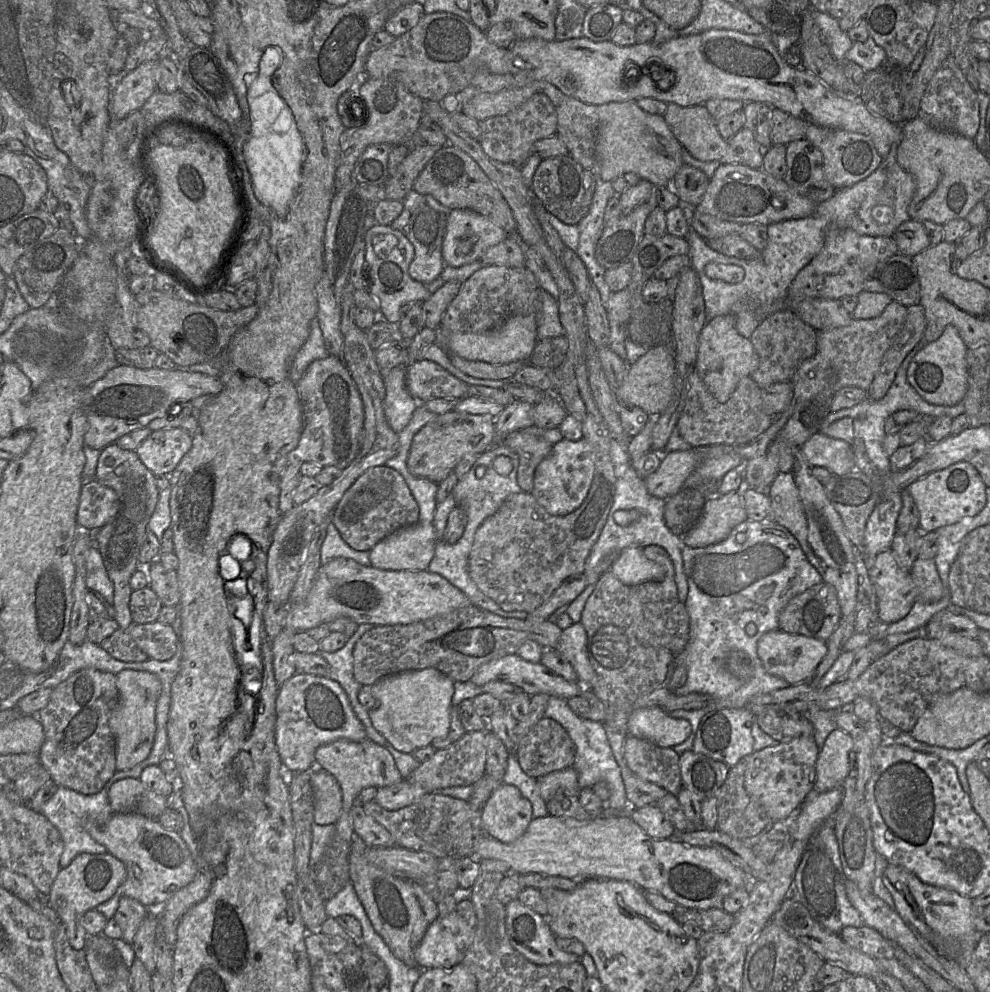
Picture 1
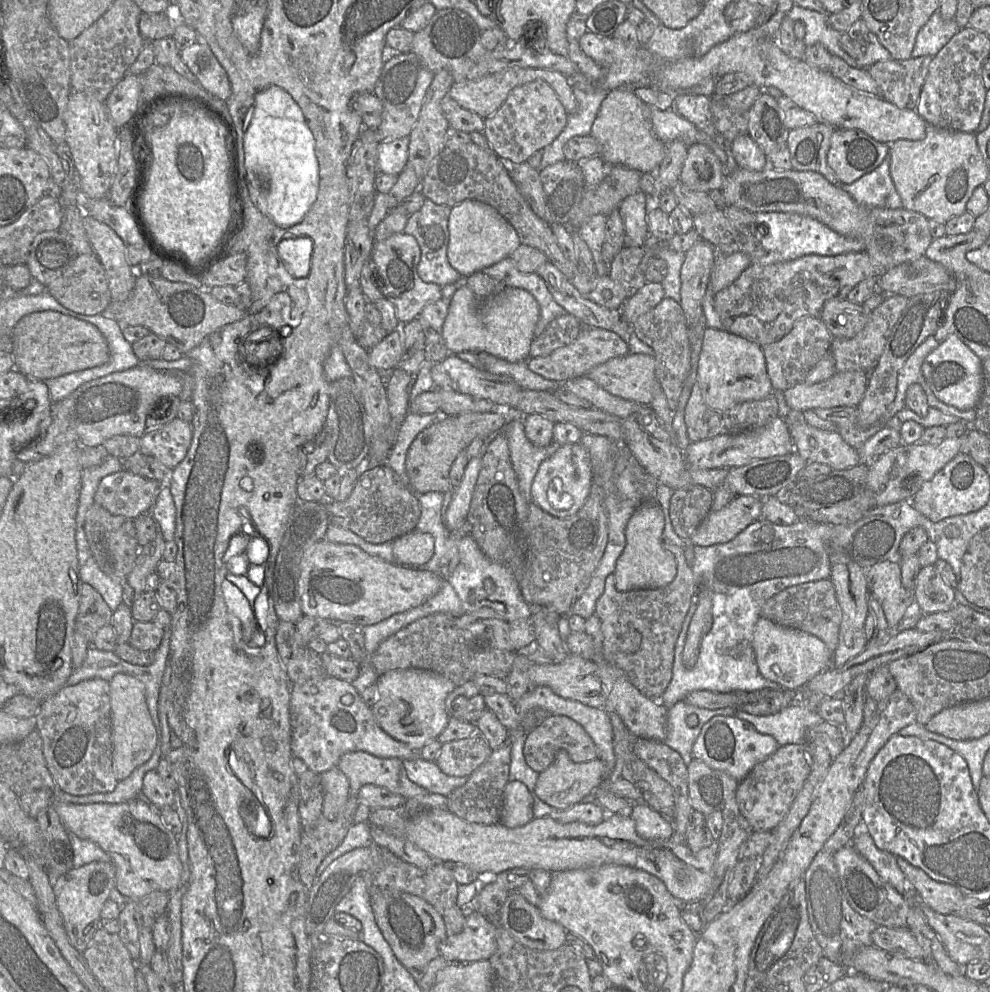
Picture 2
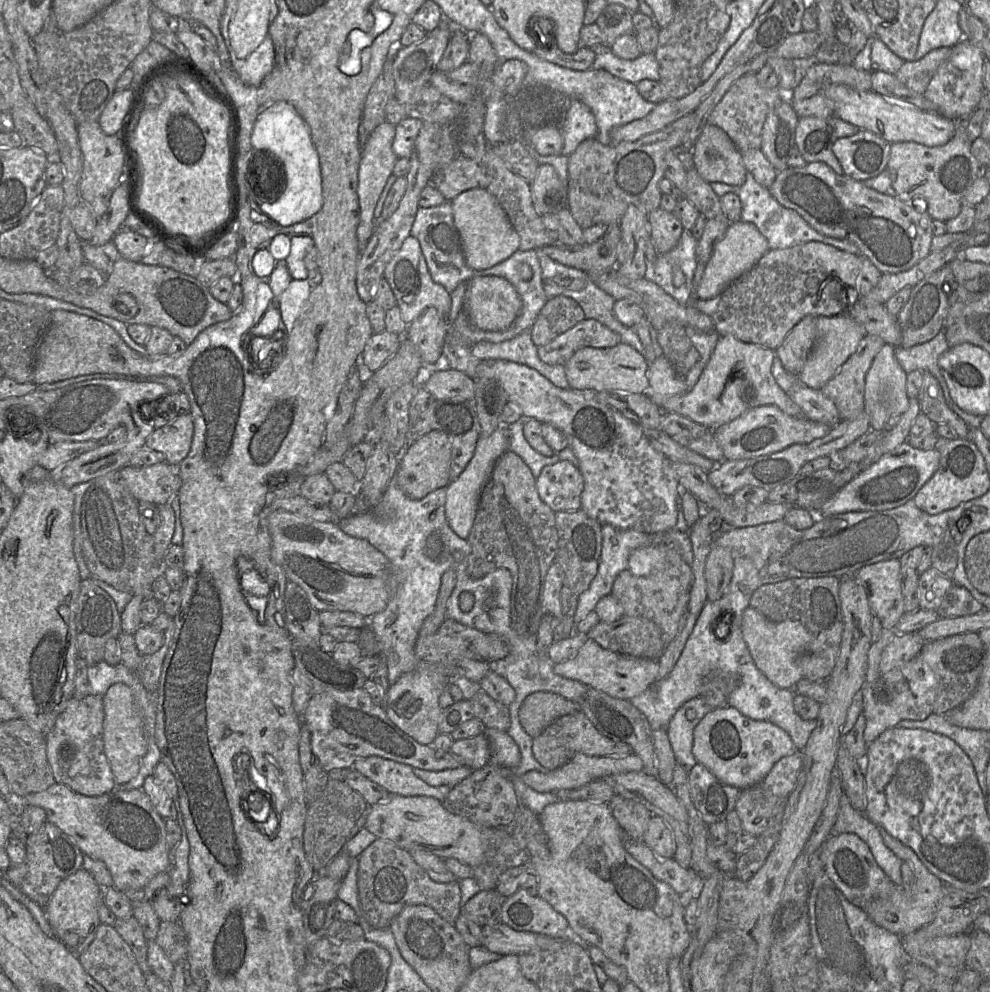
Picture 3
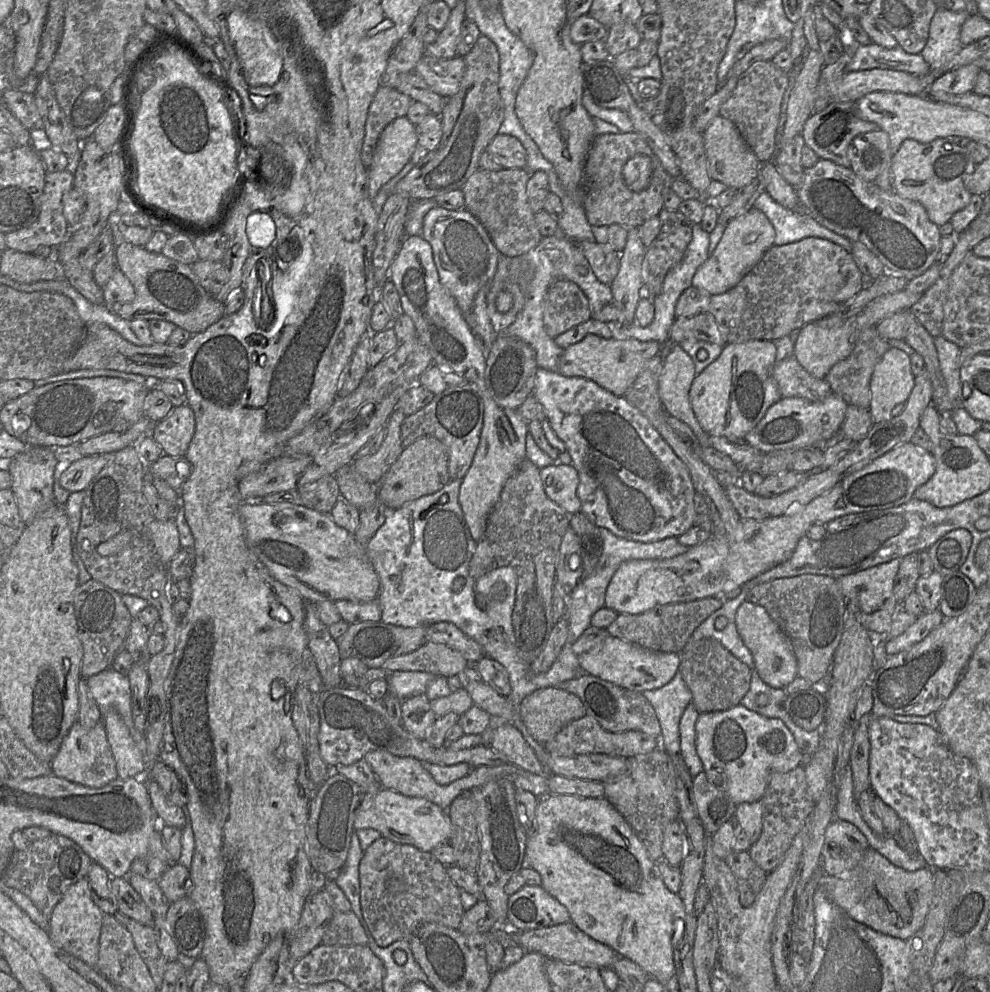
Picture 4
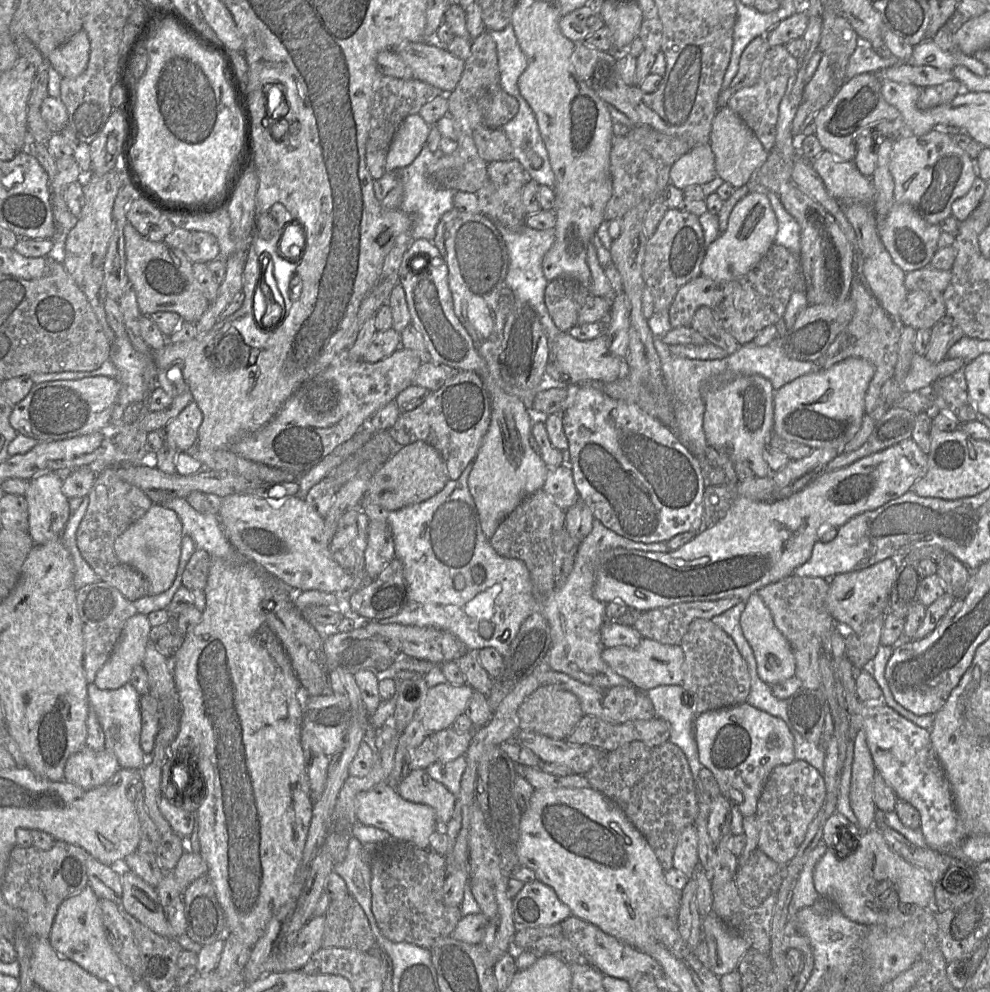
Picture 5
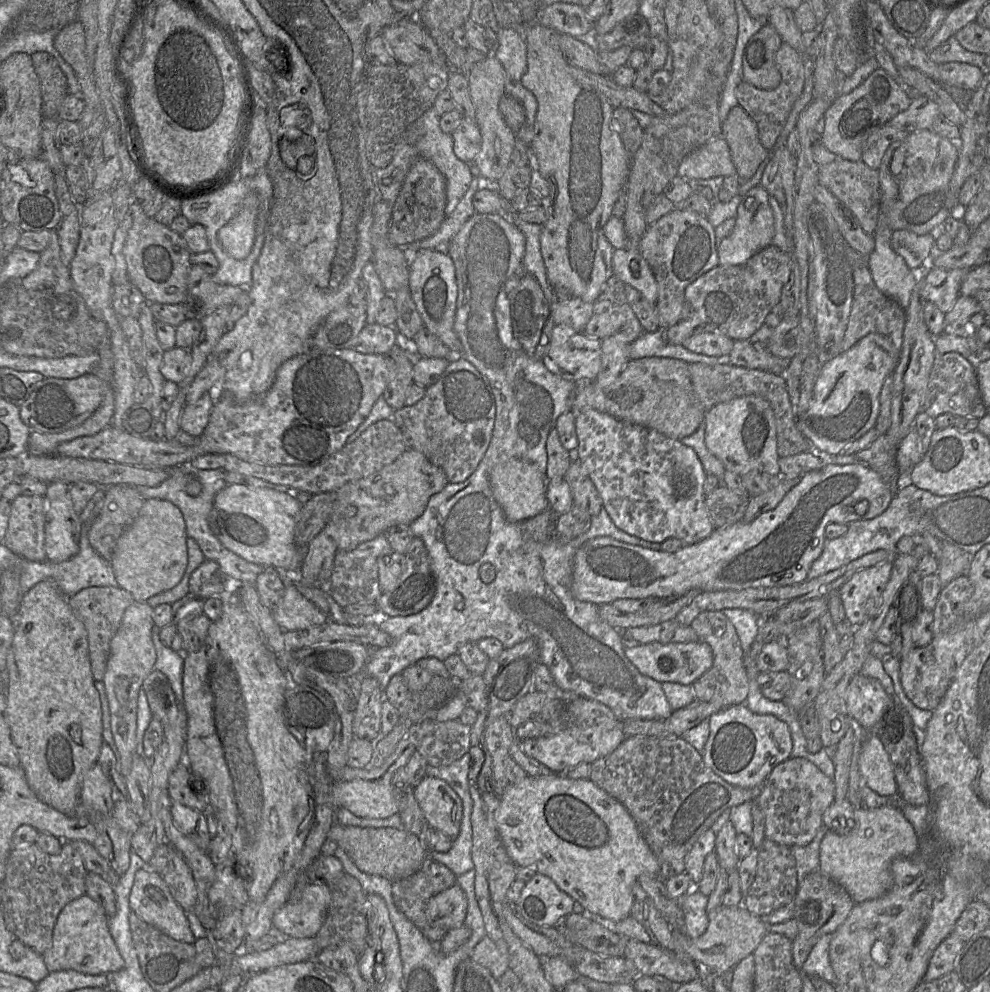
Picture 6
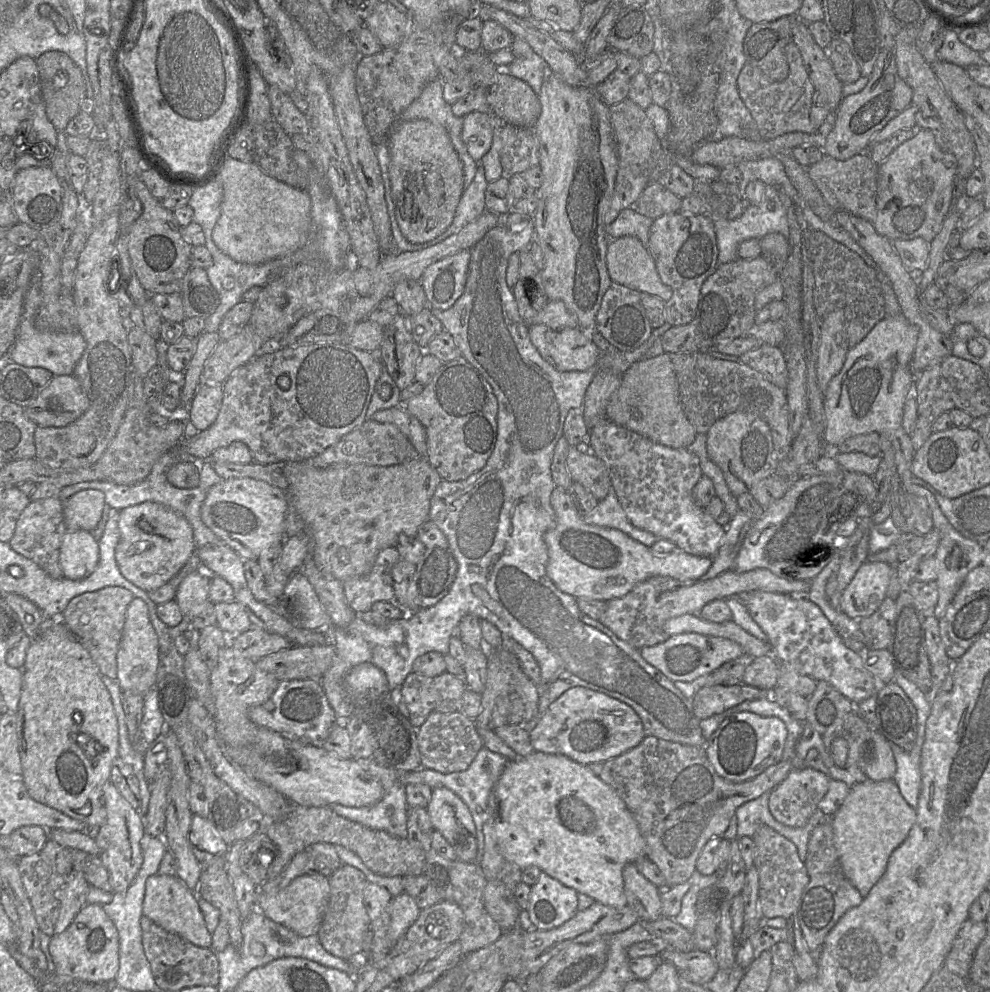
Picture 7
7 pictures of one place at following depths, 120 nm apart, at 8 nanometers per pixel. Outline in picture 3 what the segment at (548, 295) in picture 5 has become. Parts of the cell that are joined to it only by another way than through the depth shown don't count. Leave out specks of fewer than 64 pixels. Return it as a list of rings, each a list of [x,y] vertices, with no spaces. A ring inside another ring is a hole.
[[[549,298],[530,329],[532,341],[537,347],[544,346],[584,319],[583,309],[572,298]]]

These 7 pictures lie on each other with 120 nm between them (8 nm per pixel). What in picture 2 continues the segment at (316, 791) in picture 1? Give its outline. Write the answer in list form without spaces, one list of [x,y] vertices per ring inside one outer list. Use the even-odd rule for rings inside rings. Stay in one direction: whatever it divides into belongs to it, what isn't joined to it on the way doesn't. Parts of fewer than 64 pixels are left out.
[[[337,767],[320,773],[323,787],[322,816],[333,820],[349,797],[347,776]]]

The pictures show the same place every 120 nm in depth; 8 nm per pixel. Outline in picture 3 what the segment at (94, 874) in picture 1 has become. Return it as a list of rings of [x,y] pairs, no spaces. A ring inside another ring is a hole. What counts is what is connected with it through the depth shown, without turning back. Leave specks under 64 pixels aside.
[[[84,869],[62,880],[45,907],[48,921],[59,939],[74,954],[82,954],[93,942],[99,921],[99,905],[103,901],[104,890],[94,876]]]

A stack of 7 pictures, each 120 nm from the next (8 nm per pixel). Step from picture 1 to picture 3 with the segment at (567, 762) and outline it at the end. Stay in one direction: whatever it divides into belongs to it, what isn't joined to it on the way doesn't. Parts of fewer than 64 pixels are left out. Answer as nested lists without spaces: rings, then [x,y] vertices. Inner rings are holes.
[[[581,711],[555,720],[538,737],[533,739],[532,752],[537,762],[549,771],[565,765],[577,754],[588,757],[627,757],[633,755],[633,750],[629,745],[612,741],[601,735]]]

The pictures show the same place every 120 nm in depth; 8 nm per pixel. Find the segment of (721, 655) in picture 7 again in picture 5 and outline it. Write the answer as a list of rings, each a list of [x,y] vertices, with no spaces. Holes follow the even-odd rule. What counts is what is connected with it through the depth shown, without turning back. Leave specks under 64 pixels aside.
[[[642,638],[636,646],[620,645],[605,648],[601,657],[615,673],[626,678],[633,687],[640,691],[647,692],[658,686],[682,686],[684,653],[680,644],[663,644]]]

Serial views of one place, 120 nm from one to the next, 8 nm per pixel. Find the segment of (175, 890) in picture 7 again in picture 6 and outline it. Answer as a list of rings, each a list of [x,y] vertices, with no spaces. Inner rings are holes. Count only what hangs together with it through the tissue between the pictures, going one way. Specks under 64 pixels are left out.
[[[149,866],[136,872],[129,896],[129,906],[131,911],[144,922],[175,940],[190,944],[194,944],[197,940],[191,931],[187,913],[173,898],[162,875],[150,870]]]

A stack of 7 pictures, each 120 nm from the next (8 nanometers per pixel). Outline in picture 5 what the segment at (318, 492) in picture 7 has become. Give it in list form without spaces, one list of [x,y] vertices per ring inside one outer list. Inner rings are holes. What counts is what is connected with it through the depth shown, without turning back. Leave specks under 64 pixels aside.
[[[416,441],[404,446],[374,473],[364,497],[388,511],[397,511],[433,497],[448,481],[447,467],[440,453],[424,441]]]

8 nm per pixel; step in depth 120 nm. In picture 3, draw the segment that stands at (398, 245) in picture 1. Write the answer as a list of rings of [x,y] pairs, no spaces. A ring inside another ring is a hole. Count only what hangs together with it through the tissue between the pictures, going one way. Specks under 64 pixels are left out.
[[[409,236],[405,239],[400,250],[386,266],[383,278],[388,281],[401,311],[402,319],[407,325],[431,307],[447,319],[451,308],[450,293],[442,285],[433,281],[417,238]]]

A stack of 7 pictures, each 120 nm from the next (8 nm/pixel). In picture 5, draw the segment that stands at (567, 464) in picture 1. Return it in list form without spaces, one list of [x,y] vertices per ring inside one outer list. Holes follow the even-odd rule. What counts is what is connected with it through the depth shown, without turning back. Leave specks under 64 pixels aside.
[[[568,466],[548,468],[542,489],[563,511],[570,508],[579,498],[572,471]]]

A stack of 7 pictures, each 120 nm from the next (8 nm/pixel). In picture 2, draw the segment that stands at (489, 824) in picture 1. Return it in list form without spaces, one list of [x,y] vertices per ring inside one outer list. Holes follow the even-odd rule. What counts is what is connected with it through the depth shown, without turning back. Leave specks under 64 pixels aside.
[[[509,781],[504,789],[499,824],[516,828],[525,826],[533,819],[533,798],[528,788],[520,781]]]

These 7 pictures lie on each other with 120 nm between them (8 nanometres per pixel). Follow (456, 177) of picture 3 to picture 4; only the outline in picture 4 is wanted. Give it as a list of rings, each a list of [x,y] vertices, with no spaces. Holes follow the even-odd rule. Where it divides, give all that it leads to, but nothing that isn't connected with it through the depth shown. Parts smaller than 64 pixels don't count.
[[[522,168],[499,171],[478,169],[461,188],[465,196],[465,209],[483,224],[499,253],[505,257],[524,255],[536,247],[542,238],[527,200],[529,176],[528,171]]]

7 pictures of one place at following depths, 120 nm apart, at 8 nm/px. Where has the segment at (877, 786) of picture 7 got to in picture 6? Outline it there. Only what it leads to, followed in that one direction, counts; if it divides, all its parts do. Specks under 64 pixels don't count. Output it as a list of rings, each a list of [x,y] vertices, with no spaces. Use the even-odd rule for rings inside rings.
[[[883,806],[870,809],[855,808],[855,827],[847,833],[839,834],[829,830],[821,843],[818,871],[841,885],[852,897],[855,904],[879,898],[893,886],[891,861],[896,857],[911,857],[918,850],[918,836],[912,824],[897,807]]]

